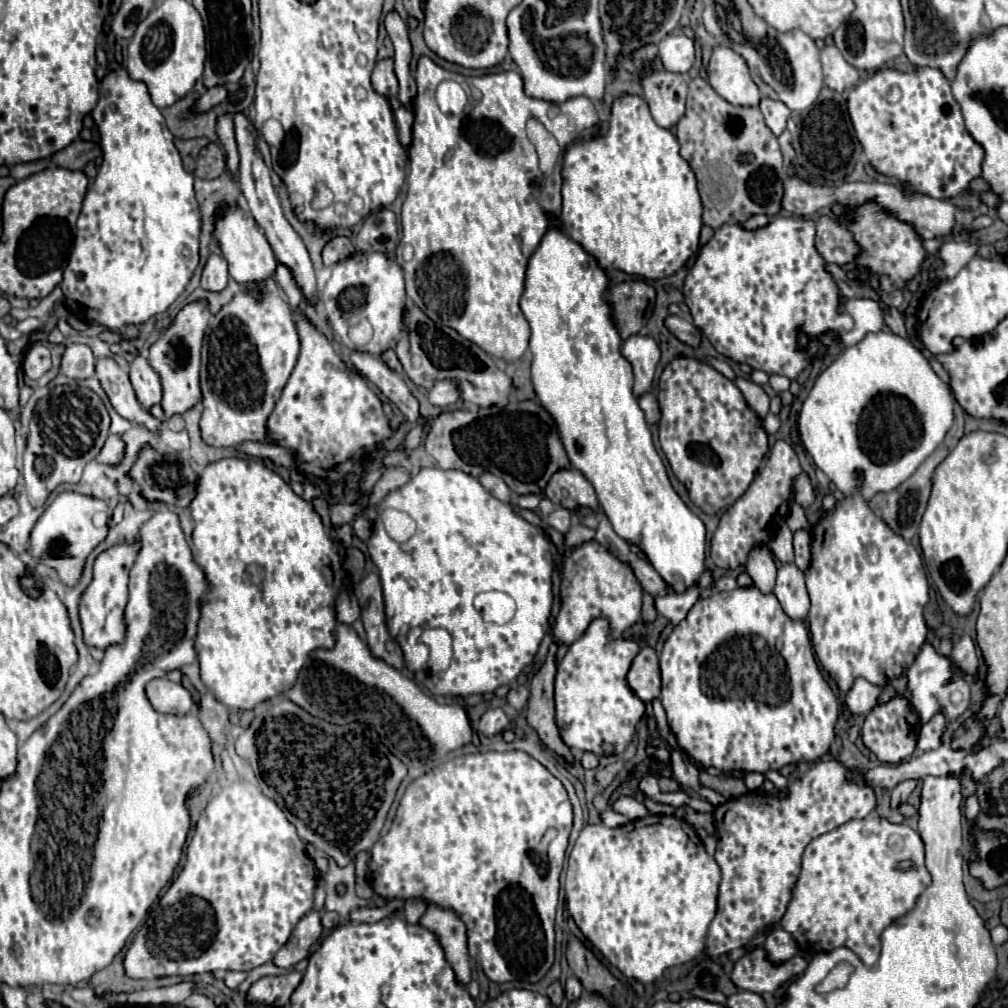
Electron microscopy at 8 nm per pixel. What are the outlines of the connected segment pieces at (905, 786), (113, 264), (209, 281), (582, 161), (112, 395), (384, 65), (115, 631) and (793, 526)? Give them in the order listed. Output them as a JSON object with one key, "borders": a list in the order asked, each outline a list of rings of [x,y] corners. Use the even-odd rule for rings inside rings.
{"borders":[[[[917,779],[901,781],[901,783],[893,789],[893,793],[891,793],[891,807],[897,809],[897,805],[899,805],[901,801],[905,801],[905,799],[911,795],[911,791],[915,789],[915,785],[917,785]]],[[[123,67],[115,69],[115,71],[109,71],[103,79],[101,79],[101,87],[99,87],[99,103],[97,107],[93,109],[91,113],[95,125],[99,127],[99,133],[101,133],[101,149],[103,149],[103,163],[99,167],[99,173],[95,177],[95,181],[89,185],[87,189],[87,195],[85,195],[85,201],[83,201],[83,209],[79,213],[79,219],[77,219],[77,237],[75,237],[75,247],[73,247],[73,253],[71,253],[71,259],[69,259],[69,265],[65,269],[65,275],[63,275],[63,283],[61,283],[61,289],[63,289],[63,297],[65,297],[65,305],[71,313],[79,315],[81,319],[91,319],[99,325],[105,325],[109,329],[121,329],[123,325],[127,323],[133,323],[133,325],[139,325],[139,323],[145,323],[149,317],[153,317],[155,313],[163,313],[185,289],[185,285],[189,283],[195,267],[199,265],[199,227],[201,227],[201,215],[199,215],[199,207],[197,207],[197,201],[195,201],[195,191],[193,191],[193,175],[187,173],[183,169],[183,163],[181,163],[181,157],[173,145],[173,135],[169,133],[167,125],[165,125],[165,119],[161,115],[161,111],[153,105],[149,93],[147,93],[147,85],[145,83],[139,83],[139,81],[133,81],[129,79],[127,71]],[[183,249],[189,251],[189,255],[183,255]]],[[[209,255],[201,273],[201,287],[207,291],[221,291],[225,289],[227,279],[227,261],[221,255]]],[[[621,97],[613,103],[613,109],[611,109],[611,119],[609,119],[609,129],[601,135],[601,137],[595,137],[595,139],[589,139],[589,141],[577,141],[573,145],[567,147],[565,151],[565,157],[563,157],[563,207],[561,207],[561,223],[563,223],[563,229],[565,233],[575,239],[577,243],[581,243],[585,247],[585,251],[589,251],[603,269],[621,269],[625,273],[631,273],[631,275],[639,275],[639,277],[645,277],[645,279],[661,279],[661,277],[669,277],[673,275],[675,271],[679,271],[689,259],[691,255],[695,255],[697,247],[699,247],[699,217],[701,217],[701,199],[699,199],[699,193],[697,193],[697,183],[695,183],[695,177],[693,177],[693,171],[689,169],[687,161],[679,155],[679,141],[677,137],[667,131],[667,129],[661,129],[651,113],[649,113],[649,107],[645,105],[645,99],[643,97]]],[[[99,357],[95,361],[95,375],[103,387],[103,391],[107,393],[113,409],[139,425],[149,427],[151,431],[159,429],[159,419],[155,419],[149,411],[141,409],[141,405],[137,405],[137,397],[133,393],[133,387],[129,383],[129,375],[123,367],[119,367],[113,357]]],[[[383,59],[375,65],[373,75],[371,75],[371,83],[373,83],[373,89],[379,95],[385,95],[385,97],[395,97],[397,95],[399,85],[397,85],[397,77],[395,77],[391,59]]],[[[139,541],[117,543],[103,551],[93,563],[93,579],[79,599],[79,621],[83,627],[85,645],[105,649],[109,645],[119,645],[125,641],[125,605],[127,605],[127,581],[129,569],[141,549]]],[[[791,503],[791,507],[789,507],[789,515],[787,515],[787,525],[789,525],[789,529],[791,529],[791,531],[803,529],[805,523],[807,523],[807,519],[805,519],[805,511],[803,511],[803,507],[797,505],[797,503]]]]}

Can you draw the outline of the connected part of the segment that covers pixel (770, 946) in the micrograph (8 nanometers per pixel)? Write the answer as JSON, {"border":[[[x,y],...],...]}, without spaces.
{"border":[[[785,929],[771,931],[769,937],[765,939],[765,949],[773,963],[787,961],[789,957],[793,957],[797,953],[795,941],[793,941],[793,937],[789,937],[789,933],[785,933]]]}

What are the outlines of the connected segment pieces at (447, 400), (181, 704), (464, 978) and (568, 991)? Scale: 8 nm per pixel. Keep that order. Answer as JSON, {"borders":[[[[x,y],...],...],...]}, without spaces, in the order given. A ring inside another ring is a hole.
{"borders":[[[[443,379],[443,381],[437,381],[437,385],[431,387],[429,391],[429,401],[437,407],[447,407],[447,405],[453,405],[455,401],[459,401],[461,397],[461,391],[459,391],[459,385],[457,381],[453,379]]],[[[165,677],[151,679],[145,685],[145,693],[151,705],[161,713],[189,715],[193,711],[193,695],[181,683],[173,683]]],[[[427,905],[427,911],[419,919],[419,925],[425,925],[433,931],[445,951],[445,959],[455,971],[455,977],[461,985],[471,981],[469,953],[467,953],[467,929],[457,913],[441,909],[437,905]]],[[[575,975],[567,977],[567,987],[565,987],[565,995],[567,995],[567,999],[569,999],[569,1001],[575,1001],[581,993],[583,993],[581,981],[579,981]]]]}

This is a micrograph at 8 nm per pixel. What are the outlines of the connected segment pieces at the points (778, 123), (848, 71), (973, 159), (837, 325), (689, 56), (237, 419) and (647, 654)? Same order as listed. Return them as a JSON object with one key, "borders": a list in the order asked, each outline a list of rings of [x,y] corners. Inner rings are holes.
{"borders":[[[[763,97],[763,99],[761,99],[761,113],[763,113],[763,117],[765,117],[767,127],[769,127],[775,135],[779,135],[779,133],[785,129],[787,119],[789,119],[789,115],[791,115],[791,111],[789,111],[789,107],[787,107],[785,103],[775,101],[775,99],[769,99],[769,97]]],[[[827,45],[821,51],[821,63],[823,63],[825,85],[829,89],[843,93],[859,83],[859,71],[841,57],[841,51],[835,45]]],[[[921,67],[909,73],[901,73],[897,69],[879,69],[849,91],[847,107],[857,139],[861,141],[869,163],[879,173],[897,177],[903,185],[909,185],[909,189],[921,189],[921,193],[929,193],[931,197],[949,199],[963,195],[969,189],[969,181],[981,175],[983,149],[965,131],[959,103],[953,99],[949,81],[939,69]]],[[[773,217],[769,225],[755,231],[747,231],[741,225],[723,225],[715,231],[687,275],[683,295],[693,323],[721,355],[731,357],[737,363],[747,363],[749,367],[761,369],[769,375],[779,373],[795,379],[817,353],[819,333],[853,329],[853,319],[839,313],[839,289],[833,277],[825,271],[825,261],[817,257],[813,237],[815,223],[795,217]],[[799,331],[805,331],[811,339],[809,349],[805,351],[797,349]]],[[[671,33],[657,47],[659,47],[659,57],[663,61],[663,67],[667,71],[681,73],[681,75],[689,73],[695,61],[693,39],[685,37],[683,33]]],[[[273,277],[259,285],[261,299],[257,301],[255,289],[247,289],[243,295],[237,293],[231,303],[209,321],[201,351],[201,391],[203,391],[203,415],[201,435],[207,445],[213,447],[235,447],[243,441],[265,441],[265,421],[271,415],[281,389],[285,387],[299,353],[299,335],[289,305],[283,301],[281,291]]],[[[645,647],[635,655],[631,663],[631,669],[627,673],[627,685],[641,701],[651,701],[659,697],[661,675],[657,669],[657,661],[657,653],[651,647]]]]}

